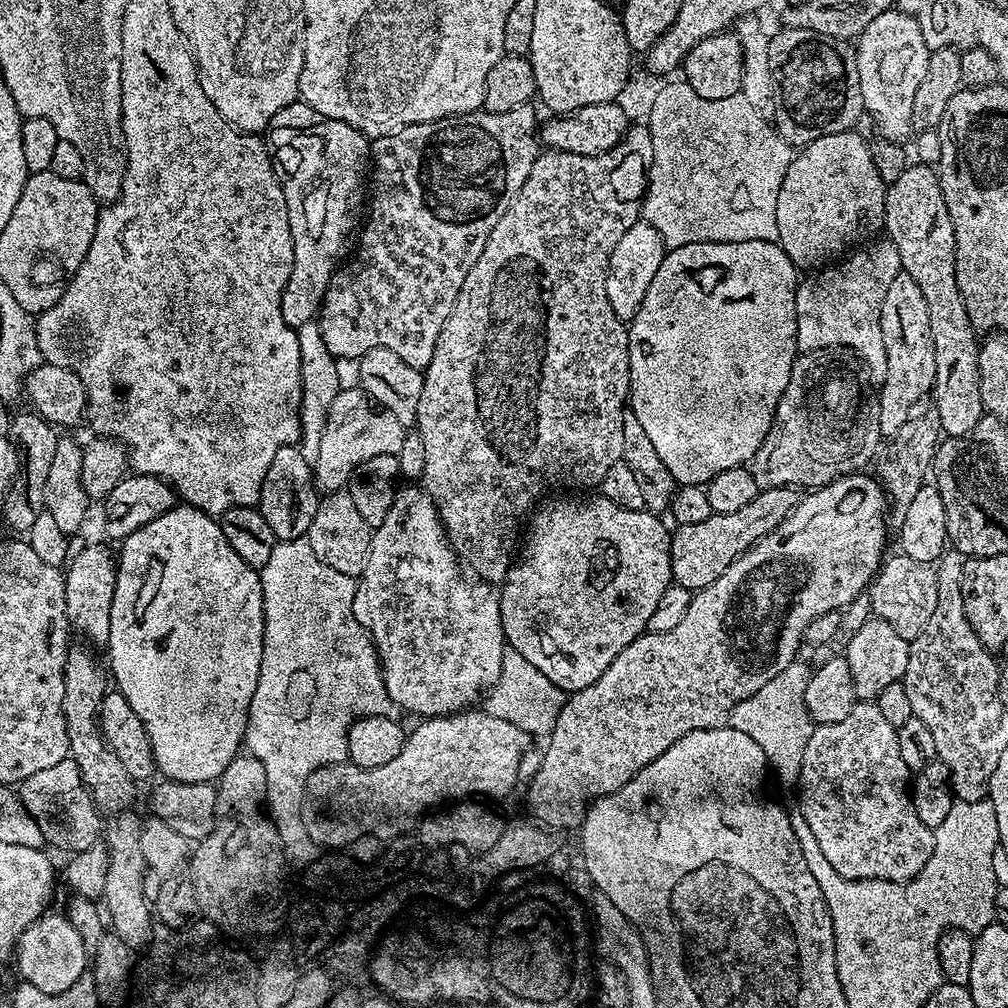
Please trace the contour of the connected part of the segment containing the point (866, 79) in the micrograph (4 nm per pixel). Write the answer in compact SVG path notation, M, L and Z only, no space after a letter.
M899 10L878 14L855 41L858 82L862 86L864 112L877 120L881 137L893 142L904 142L913 135L912 115L914 94L922 78L926 78L929 49L922 38L922 30L913 16Z

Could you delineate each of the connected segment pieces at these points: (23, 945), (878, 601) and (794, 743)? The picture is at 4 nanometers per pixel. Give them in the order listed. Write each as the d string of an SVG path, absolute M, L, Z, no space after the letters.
M53 910L45 911L43 915L30 926L24 928L24 933L20 935L18 941L18 951L15 953L16 960L20 963L20 968L24 971L23 979L29 984L33 984L38 990L43 992L50 992L53 994L67 993L67 988L79 978L80 975L85 975L86 969L90 964L90 956L86 951L86 944L84 948L84 940L80 937L81 929L73 924L68 919L63 911L52 912Z
M902 554L895 555L889 555L881 563L866 593L872 603L871 615L888 622L898 634L902 634L902 638L911 641L922 634L926 622L930 622L930 614L934 614L934 605L938 603L938 578L933 565L914 562L914 558Z
M793 660L784 670L774 674L774 678L770 678L770 682L766 682L758 694L750 694L750 698L738 702L738 706L728 713L727 719L732 728L742 730L742 734L749 735L761 747L768 759L769 769L774 773L774 780L776 776L777 782L784 788L791 784L793 787L800 779L802 754L814 727L814 721L804 705L810 668L802 660Z

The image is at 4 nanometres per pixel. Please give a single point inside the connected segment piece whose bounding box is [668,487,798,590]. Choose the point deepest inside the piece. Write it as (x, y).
(698, 552)

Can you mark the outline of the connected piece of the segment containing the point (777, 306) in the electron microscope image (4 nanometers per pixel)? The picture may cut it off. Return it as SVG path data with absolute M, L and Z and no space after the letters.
M751 240L750 242L702 242L701 244L687 244L686 246L678 246L671 250L665 251L662 262L658 266L658 270L654 274L654 278L649 280L646 294L641 296L638 310L633 312L632 319L627 325L628 334L628 358L626 361L626 404L630 409L630 415L638 422L640 431L644 432L646 438L650 442L650 446L654 448L654 454L662 460L666 466L666 470L670 472L676 479L677 485L682 484L698 484L707 485L709 480L713 480L718 474L722 474L722 470L730 470L747 465L752 459L752 455L758 450L758 446L766 438L766 434L772 425L772 415L776 412L778 402L782 398L782 390L786 390L786 386L790 382L790 370L792 364L796 361L798 349L796 346L796 286L798 283L798 269L794 262L790 262L790 258L781 250L776 240Z

